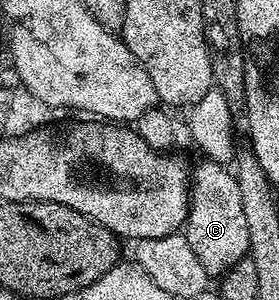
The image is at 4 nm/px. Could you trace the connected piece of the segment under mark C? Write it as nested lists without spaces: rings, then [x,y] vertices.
[[[208,158],[192,168],[191,203],[183,234],[210,278],[217,279],[249,251],[249,230],[236,174]]]

